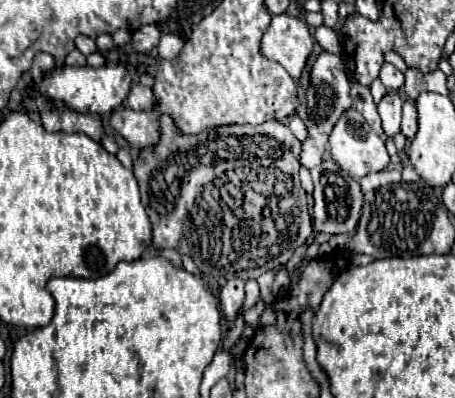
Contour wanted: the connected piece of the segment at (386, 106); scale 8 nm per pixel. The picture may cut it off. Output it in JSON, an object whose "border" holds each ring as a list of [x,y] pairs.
{"border":[[[388,92],[384,94],[384,98],[380,100],[378,104],[378,114],[382,118],[382,128],[388,136],[386,140],[386,148],[388,148],[388,154],[396,154],[396,146],[392,142],[392,134],[400,132],[400,114],[402,114],[402,100],[396,92]]]}

